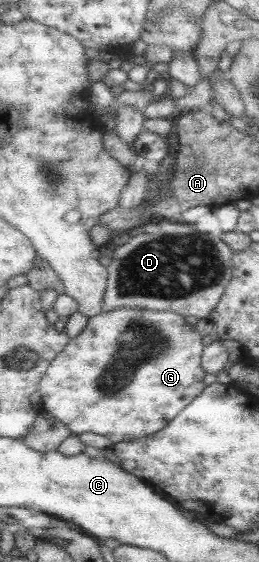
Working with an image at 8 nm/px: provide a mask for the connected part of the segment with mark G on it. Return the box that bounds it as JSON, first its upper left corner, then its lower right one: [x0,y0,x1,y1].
[37,307,206,443]

